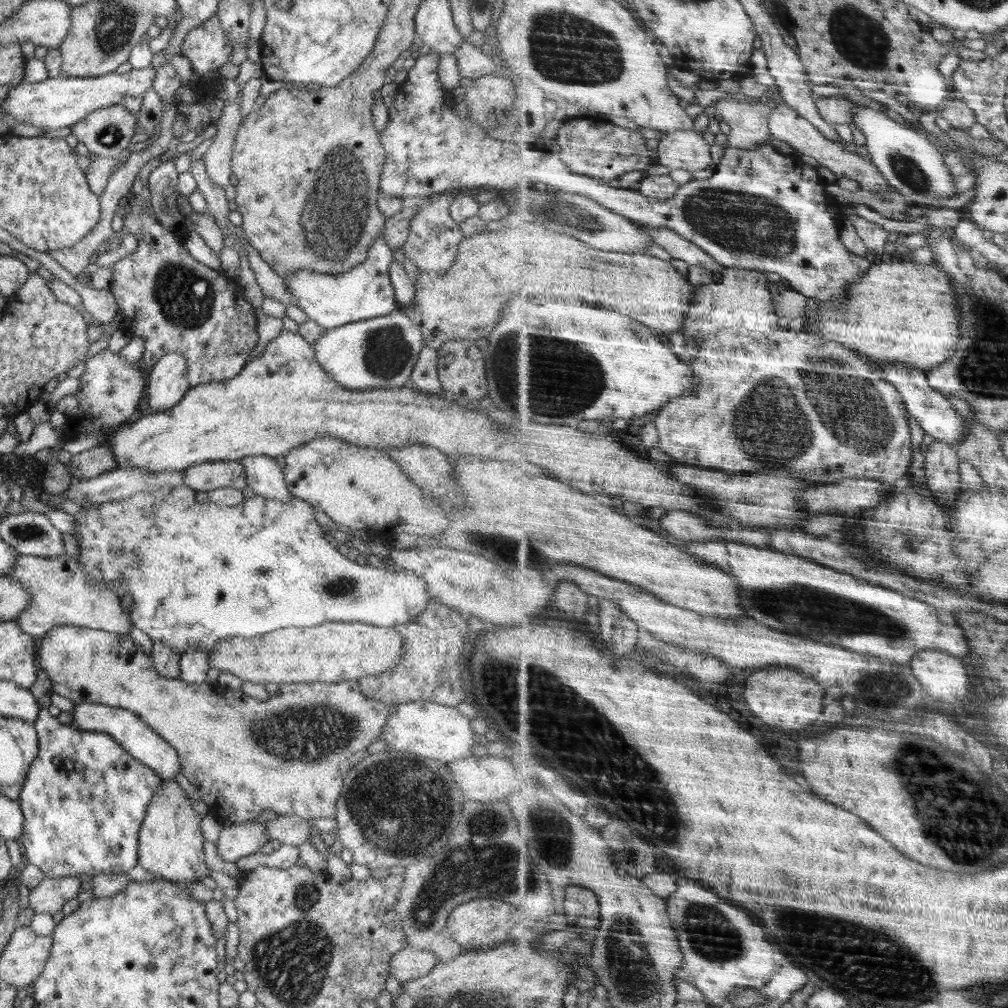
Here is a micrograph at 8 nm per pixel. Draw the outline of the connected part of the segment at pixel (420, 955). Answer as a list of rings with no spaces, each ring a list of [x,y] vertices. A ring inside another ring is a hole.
[[[410,946],[395,952],[389,962],[389,973],[401,983],[426,976],[439,963],[429,950],[416,950]]]

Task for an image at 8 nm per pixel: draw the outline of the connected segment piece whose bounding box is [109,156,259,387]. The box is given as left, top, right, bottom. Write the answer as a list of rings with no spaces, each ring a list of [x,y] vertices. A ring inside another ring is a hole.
[[[160,156],[153,158],[140,169],[131,188],[132,200],[124,215],[124,233],[132,233],[137,241],[134,252],[118,259],[112,266],[110,293],[122,316],[122,324],[127,325],[134,338],[140,338],[144,343],[144,353],[141,361],[150,370],[158,364],[162,356],[170,352],[181,355],[187,364],[190,386],[223,381],[242,371],[250,360],[249,355],[258,344],[256,310],[245,301],[240,285],[227,278],[220,270],[214,270],[194,259],[182,243],[183,233],[188,230],[185,217],[177,228],[166,228],[155,217],[150,200],[148,179],[150,173],[159,164]]]

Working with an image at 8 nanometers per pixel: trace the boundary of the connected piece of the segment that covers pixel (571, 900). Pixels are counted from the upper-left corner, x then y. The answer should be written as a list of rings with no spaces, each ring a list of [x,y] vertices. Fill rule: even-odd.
[[[580,885],[567,888],[566,922],[574,928],[596,928],[601,925],[601,898],[595,890]]]

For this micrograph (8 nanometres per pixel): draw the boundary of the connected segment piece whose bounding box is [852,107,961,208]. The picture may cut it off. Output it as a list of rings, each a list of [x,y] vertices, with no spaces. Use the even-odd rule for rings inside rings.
[[[867,107],[855,112],[852,125],[854,124],[867,136],[870,157],[881,168],[891,185],[911,204],[941,208],[940,206],[944,206],[942,200],[950,200],[952,196],[961,193],[946,164],[946,154],[912,126],[896,122],[885,112]]]

